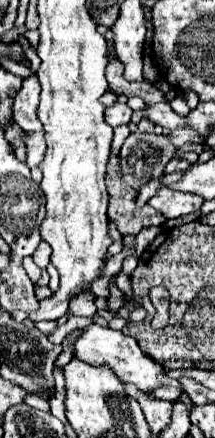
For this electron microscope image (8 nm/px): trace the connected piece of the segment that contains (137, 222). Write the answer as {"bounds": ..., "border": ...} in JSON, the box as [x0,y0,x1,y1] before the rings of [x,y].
{"bounds":[106,154,164,236],"border":[[[118,154],[116,156],[110,156],[110,160],[108,160],[108,168],[106,168],[106,190],[108,190],[108,220],[112,224],[116,224],[118,232],[122,236],[136,236],[146,226],[162,226],[164,216],[158,214],[148,204],[144,208],[138,208],[136,206],[138,190],[130,188],[128,184],[122,184],[122,170],[120,170],[120,156]]]}

